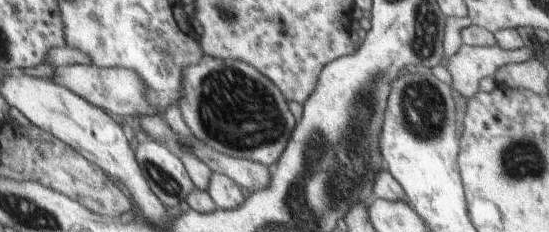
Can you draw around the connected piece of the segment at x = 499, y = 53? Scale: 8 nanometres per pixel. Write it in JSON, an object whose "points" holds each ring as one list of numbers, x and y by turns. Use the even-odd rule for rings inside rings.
{"points":[[465,43,448,58,445,68,449,72,451,88,459,96,471,98,479,90,478,81,503,65,522,63,533,57,530,46,506,51,497,44,493,46,469,46]]}

